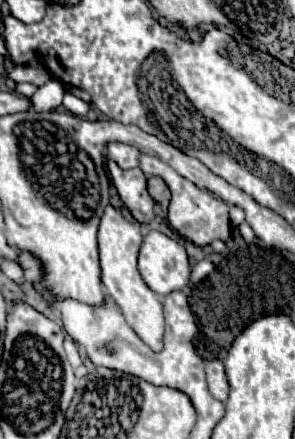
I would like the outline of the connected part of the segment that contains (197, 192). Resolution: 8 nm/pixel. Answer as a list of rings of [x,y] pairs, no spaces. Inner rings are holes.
[[[141,156],[141,166],[139,166],[147,176],[159,176],[171,190],[171,204],[169,204],[169,214],[167,220],[169,224],[187,240],[191,240],[197,246],[207,246],[213,240],[227,240],[231,236],[231,222],[229,222],[229,204],[223,200],[215,198],[211,192],[197,188],[193,182],[187,178],[179,176],[171,166],[161,162],[155,156]]]

